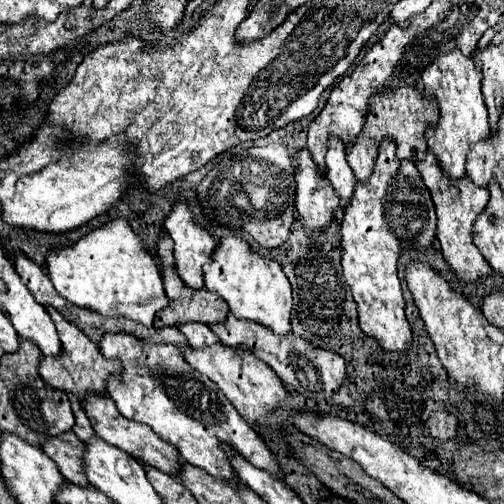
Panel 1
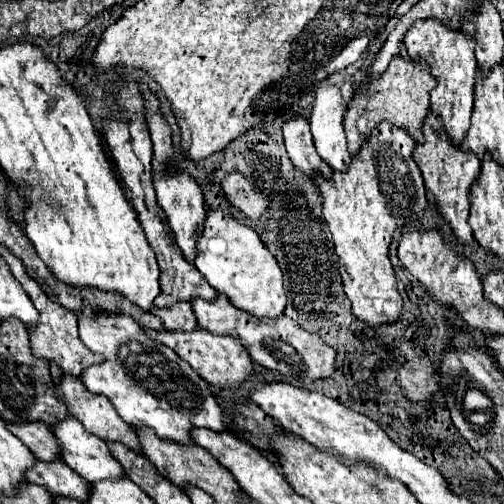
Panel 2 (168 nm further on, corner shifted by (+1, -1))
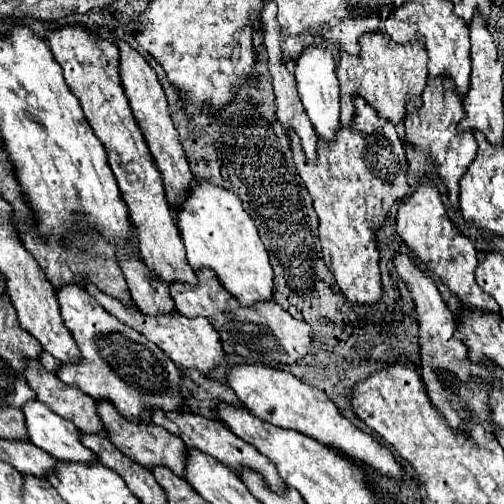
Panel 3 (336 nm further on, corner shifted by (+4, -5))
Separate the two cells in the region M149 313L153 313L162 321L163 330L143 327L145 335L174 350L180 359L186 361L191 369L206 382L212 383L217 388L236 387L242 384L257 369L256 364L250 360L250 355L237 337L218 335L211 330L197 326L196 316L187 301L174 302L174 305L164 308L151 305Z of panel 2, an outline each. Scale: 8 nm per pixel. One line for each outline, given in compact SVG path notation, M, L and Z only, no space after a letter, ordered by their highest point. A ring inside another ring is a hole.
M187 301L174 302L174 305L164 306L164 308L151 305L149 313L156 315L167 330L191 331L197 327L196 316Z
M197 326L191 331L174 329L174 330L157 330L149 327L143 327L145 335L163 345L167 345L174 350L180 359L186 361L191 369L194 369L198 376L202 377L206 382L212 383L217 388L236 387L242 384L257 369L256 364L250 360L250 355L237 337L228 335L218 335L212 333L211 330L203 329Z

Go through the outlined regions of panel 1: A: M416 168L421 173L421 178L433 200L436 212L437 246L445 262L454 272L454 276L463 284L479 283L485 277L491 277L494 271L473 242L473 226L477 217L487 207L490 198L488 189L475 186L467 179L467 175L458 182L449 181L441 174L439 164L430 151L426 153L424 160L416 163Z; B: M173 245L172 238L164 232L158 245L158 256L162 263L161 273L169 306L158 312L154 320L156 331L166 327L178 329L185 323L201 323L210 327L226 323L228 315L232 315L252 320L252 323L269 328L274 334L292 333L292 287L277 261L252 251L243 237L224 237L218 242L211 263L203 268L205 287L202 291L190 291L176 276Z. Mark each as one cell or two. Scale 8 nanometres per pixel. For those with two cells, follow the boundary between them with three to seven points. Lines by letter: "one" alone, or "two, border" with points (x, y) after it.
A: one
B: two, border (203, 287), (216, 294), (226, 304), (230, 314)

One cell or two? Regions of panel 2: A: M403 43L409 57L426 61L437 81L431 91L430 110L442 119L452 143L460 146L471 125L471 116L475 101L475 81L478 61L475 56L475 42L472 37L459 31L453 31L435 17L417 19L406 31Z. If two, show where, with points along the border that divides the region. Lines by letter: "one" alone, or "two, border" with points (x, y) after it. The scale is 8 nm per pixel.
A: one

